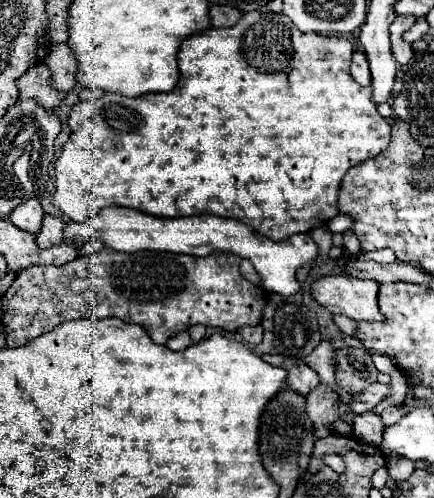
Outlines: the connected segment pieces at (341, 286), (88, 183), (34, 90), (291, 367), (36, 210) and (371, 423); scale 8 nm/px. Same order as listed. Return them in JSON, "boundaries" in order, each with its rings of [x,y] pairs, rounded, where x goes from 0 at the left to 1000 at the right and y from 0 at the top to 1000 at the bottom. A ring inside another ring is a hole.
{"boundaries":[[[[747,554],[719,570],[719,594],[733,602],[733,610],[751,614],[765,631],[793,631],[820,647],[880,647],[885,631],[871,618],[871,582],[876,566],[866,562],[834,562],[816,554]]],[[[571,24],[535,56],[484,56],[475,64],[447,68],[442,76],[429,76],[415,92],[410,110],[415,159],[396,185],[332,189],[318,197],[244,185],[226,201],[180,205],[166,217],[157,237],[166,269],[147,289],[143,309],[129,325],[129,390],[120,410],[147,438],[175,446],[212,438],[244,414],[286,414],[364,438],[452,434],[452,430],[498,430],[512,438],[539,438],[581,454],[590,466],[627,482],[654,482],[687,466],[714,466],[719,458],[751,450],[779,430],[774,402],[788,357],[802,345],[802,337],[811,337],[820,325],[834,325],[848,313],[876,309],[899,285],[899,249],[889,237],[871,229],[866,209],[857,201],[857,181],[829,173],[806,149],[811,108],[816,108],[811,88],[793,72],[691,64],[664,32],[631,24]],[[664,446],[673,446],[673,458],[650,458]]],[[[111,129],[78,133],[41,165],[46,197],[83,197],[97,213],[129,217],[152,197],[157,185],[120,177],[120,165],[115,161],[120,161],[120,141],[115,141]]],[[[608,711],[604,715],[613,727],[622,731],[641,731],[650,739],[664,743],[664,775],[673,783],[682,783],[687,791],[705,795],[714,783],[724,783],[733,775],[733,751],[728,743],[719,743],[710,731],[700,727],[687,727],[677,719],[645,719],[645,711]]],[[[83,398],[46,410],[46,418],[28,422],[28,430],[23,430],[23,446],[32,454],[41,454],[46,462],[60,462],[60,466],[74,466],[74,470],[92,466],[97,442],[101,442],[101,422]]],[[[848,827],[848,831],[825,831],[816,835],[816,876],[853,896],[876,896],[885,888],[885,851],[871,831]]]]}

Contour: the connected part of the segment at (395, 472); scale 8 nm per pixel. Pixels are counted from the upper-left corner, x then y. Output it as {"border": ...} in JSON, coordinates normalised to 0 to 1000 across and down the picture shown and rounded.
{"border":[[[894,924],[889,936],[894,936],[899,956],[903,956],[912,968],[935,964],[935,960],[959,944],[959,940],[954,940],[954,928],[945,928],[945,924]]]}

